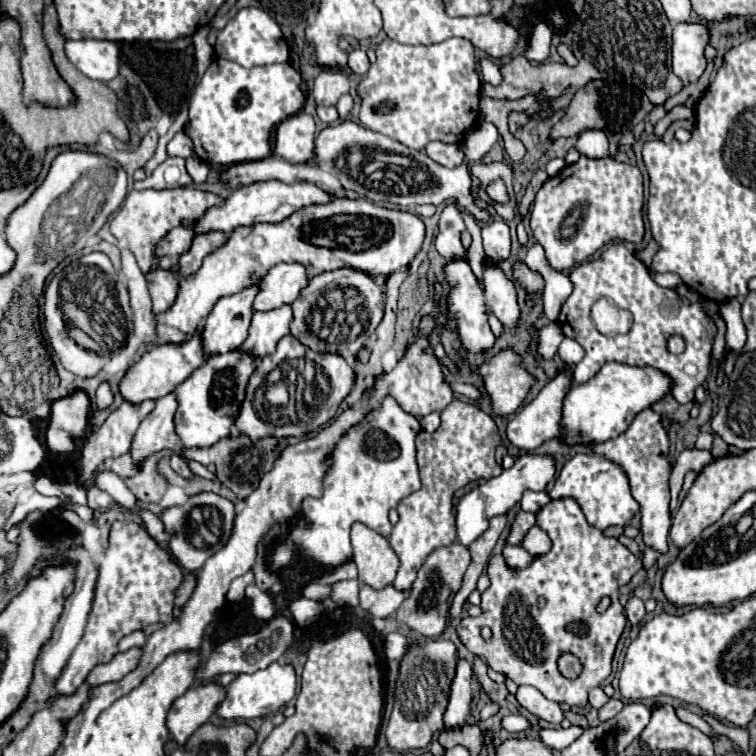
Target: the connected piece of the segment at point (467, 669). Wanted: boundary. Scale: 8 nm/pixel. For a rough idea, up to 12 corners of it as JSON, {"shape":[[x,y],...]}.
{"shape":[[458,661],[444,725],[468,723],[472,707],[472,665]]}

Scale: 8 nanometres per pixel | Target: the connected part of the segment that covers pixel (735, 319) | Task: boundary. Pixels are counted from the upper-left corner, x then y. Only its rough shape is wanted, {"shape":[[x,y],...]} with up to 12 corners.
{"shape":[[736,298],[719,305],[726,323],[728,349],[740,349],[741,304]]}

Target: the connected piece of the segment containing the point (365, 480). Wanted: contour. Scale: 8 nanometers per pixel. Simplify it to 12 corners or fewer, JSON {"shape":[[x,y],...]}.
{"shape":[[392,397],[330,453],[270,571],[296,557],[350,561],[356,521],[390,537],[388,511],[422,487],[418,419]]}

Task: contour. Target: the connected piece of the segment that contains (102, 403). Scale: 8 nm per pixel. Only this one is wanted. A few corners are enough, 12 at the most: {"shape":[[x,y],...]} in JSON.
{"shape":[[102,383],[96,391],[100,409],[112,405],[110,385]]}

